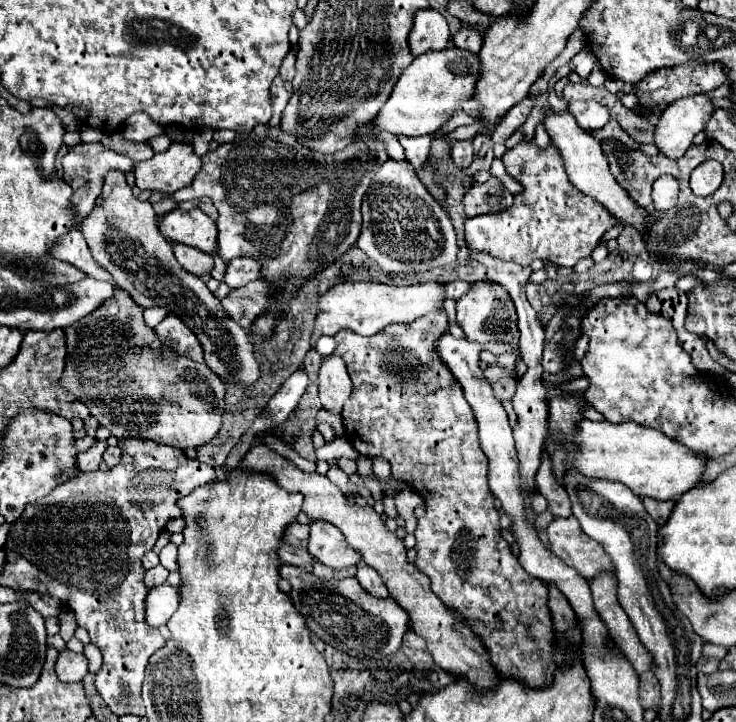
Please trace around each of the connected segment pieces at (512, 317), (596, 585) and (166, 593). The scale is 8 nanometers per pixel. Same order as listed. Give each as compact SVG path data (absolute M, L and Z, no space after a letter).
M477 282L471 292L457 300L457 322L471 342L513 342L519 336L517 312L509 294L493 282Z
M599 572L589 580L595 608L605 622L615 646L627 656L637 674L653 672L653 656L645 650L631 620L617 602L617 578L613 572Z
M163 584L151 588L147 594L147 624L161 626L165 624L179 606L179 588Z

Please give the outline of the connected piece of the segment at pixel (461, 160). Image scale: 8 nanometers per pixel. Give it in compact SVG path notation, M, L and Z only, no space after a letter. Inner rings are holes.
M457 140L451 146L451 158L455 160L457 166L467 168L471 164L471 158L473 158L473 144L469 140Z

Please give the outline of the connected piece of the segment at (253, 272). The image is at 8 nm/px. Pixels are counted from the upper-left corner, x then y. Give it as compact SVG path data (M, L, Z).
M235 258L231 262L227 262L227 274L225 274L225 282L231 288L241 288L253 280L257 280L261 276L261 262L255 258Z

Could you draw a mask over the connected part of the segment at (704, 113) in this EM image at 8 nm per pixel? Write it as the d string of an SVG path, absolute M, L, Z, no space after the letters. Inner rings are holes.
M693 94L671 102L661 114L655 130L657 148L669 158L683 156L691 146L693 136L705 128L705 122L709 122L713 110L717 110L717 106L709 94Z

